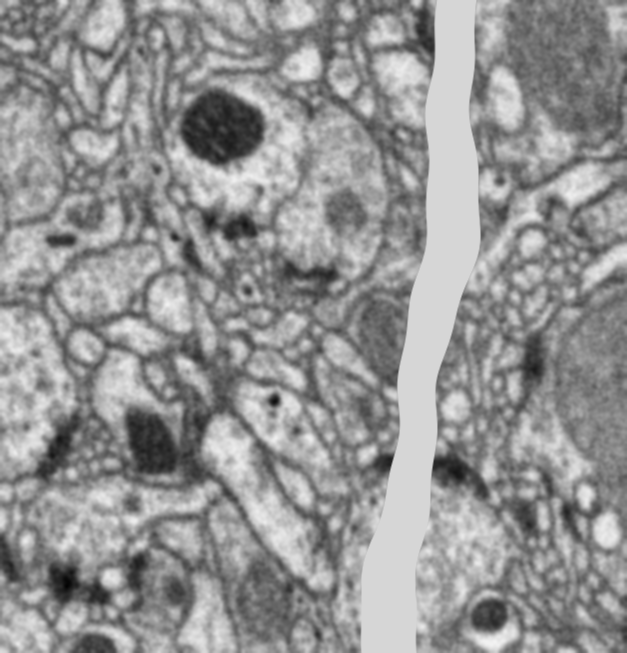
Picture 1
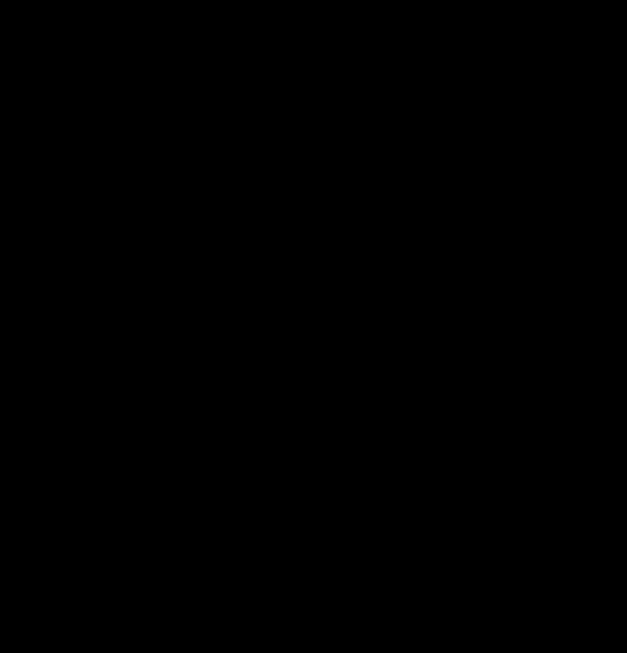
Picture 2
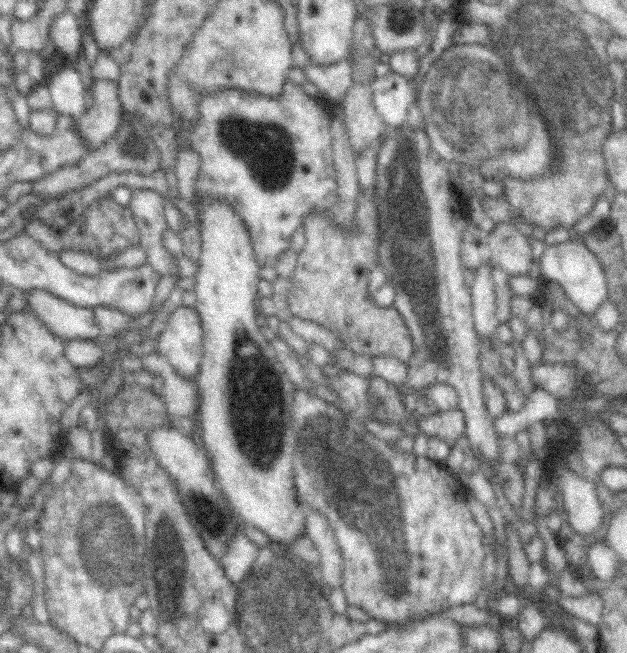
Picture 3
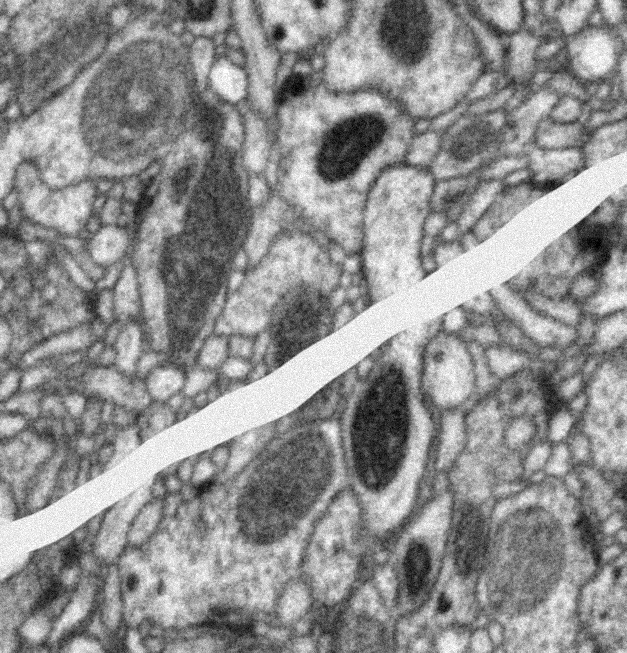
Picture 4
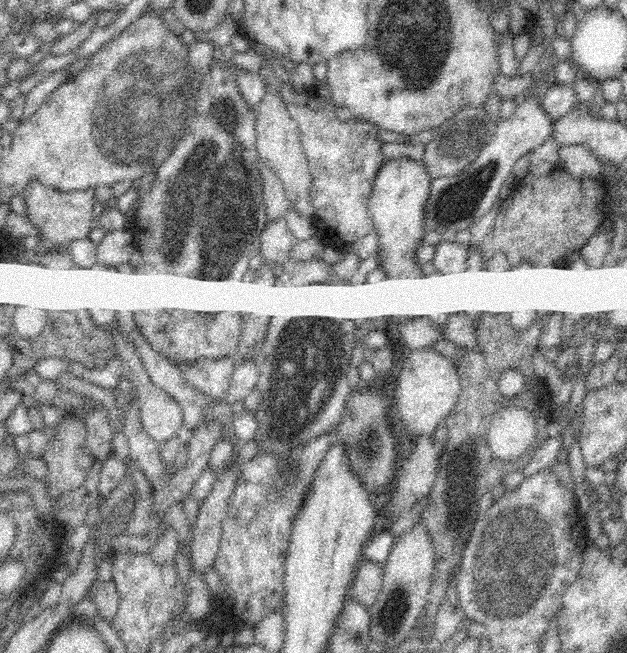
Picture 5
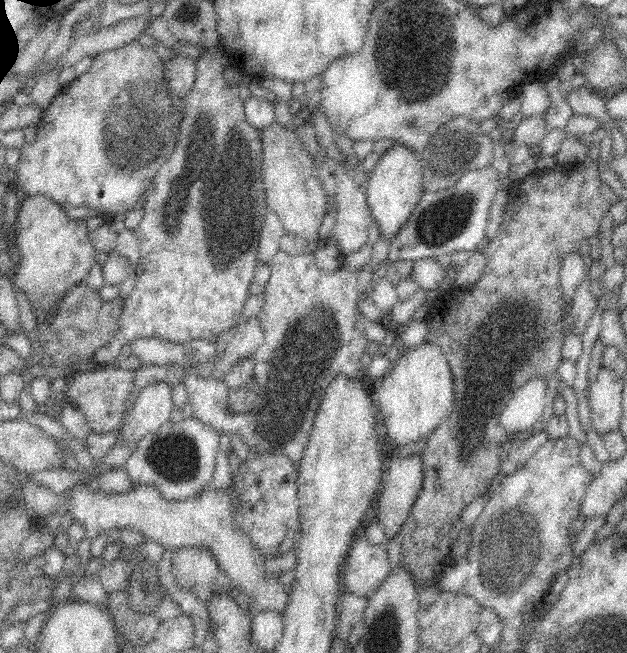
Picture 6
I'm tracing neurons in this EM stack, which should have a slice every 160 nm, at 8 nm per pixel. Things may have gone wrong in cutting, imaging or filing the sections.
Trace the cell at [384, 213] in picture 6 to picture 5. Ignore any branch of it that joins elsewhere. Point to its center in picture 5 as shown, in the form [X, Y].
[400, 188]

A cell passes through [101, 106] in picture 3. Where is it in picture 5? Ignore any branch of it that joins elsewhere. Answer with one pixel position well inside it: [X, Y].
[610, 143]

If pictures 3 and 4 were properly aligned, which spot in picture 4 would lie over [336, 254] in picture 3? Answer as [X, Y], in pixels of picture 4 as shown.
[280, 238]

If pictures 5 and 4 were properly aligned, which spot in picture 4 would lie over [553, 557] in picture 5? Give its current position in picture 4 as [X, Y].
[560, 553]

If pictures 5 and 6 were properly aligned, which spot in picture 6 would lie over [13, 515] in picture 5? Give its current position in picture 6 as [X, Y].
[13, 500]

